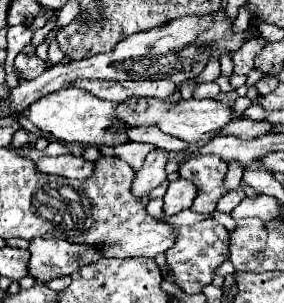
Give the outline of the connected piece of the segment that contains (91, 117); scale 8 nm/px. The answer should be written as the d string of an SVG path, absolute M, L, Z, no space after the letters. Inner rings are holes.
M62 88L56 90L44 98L40 98L38 102L34 102L32 106L28 106L24 110L26 118L40 128L42 132L54 136L56 140L64 142L64 144L84 144L84 146L120 146L130 142L126 130L132 128L130 124L122 122L116 116L114 110L114 102L106 102L96 98L94 94L88 94L86 90L80 88Z

